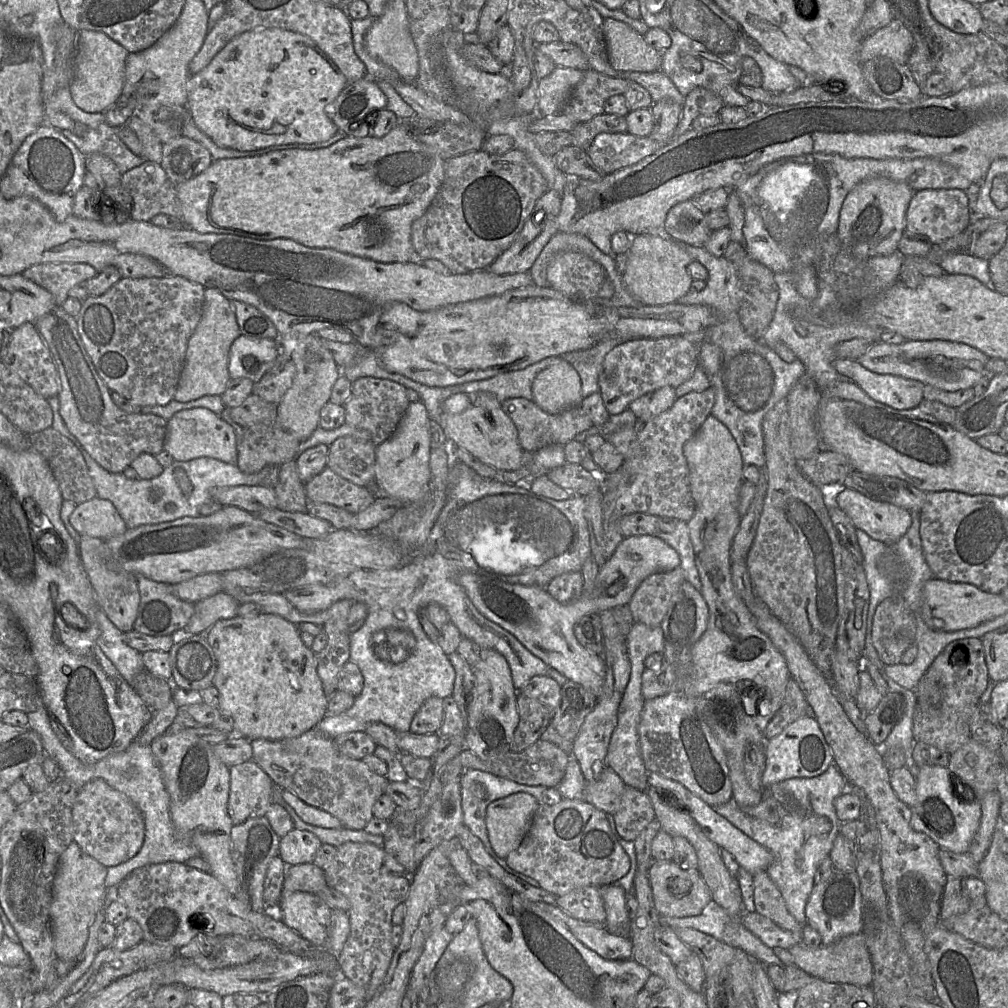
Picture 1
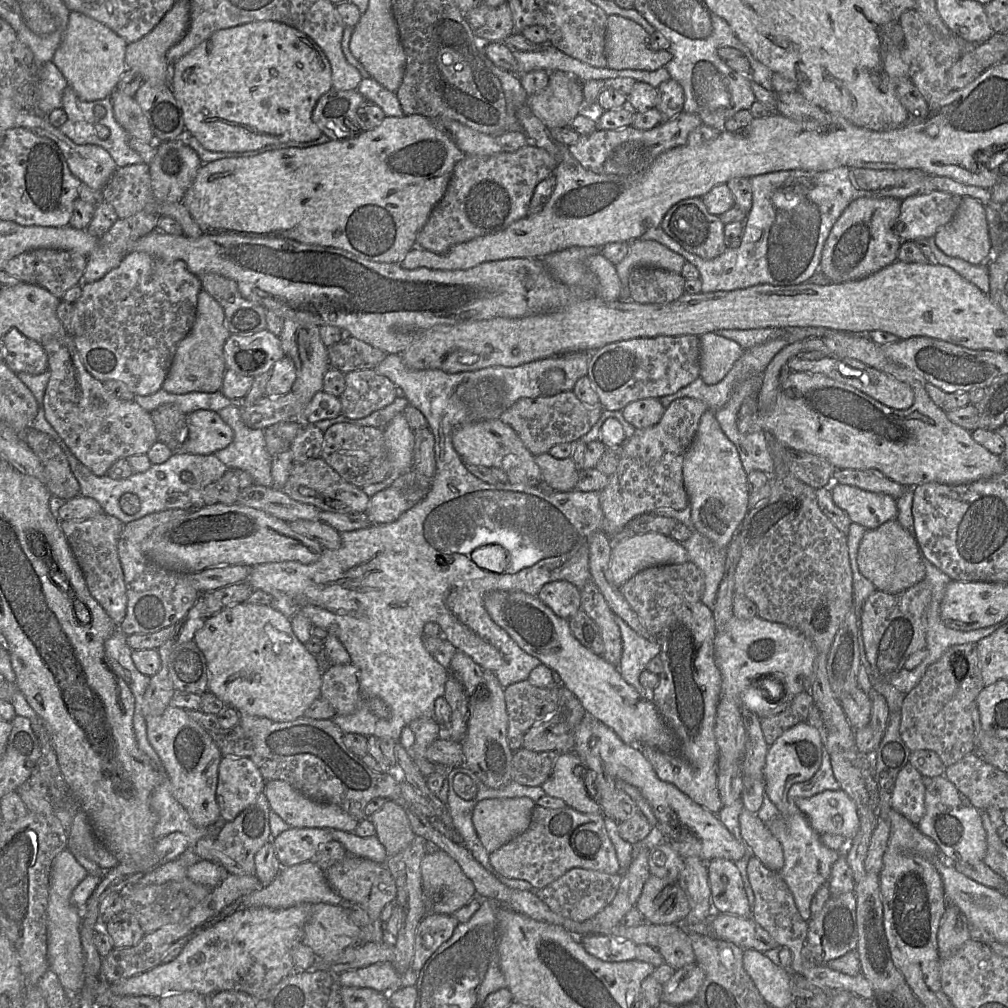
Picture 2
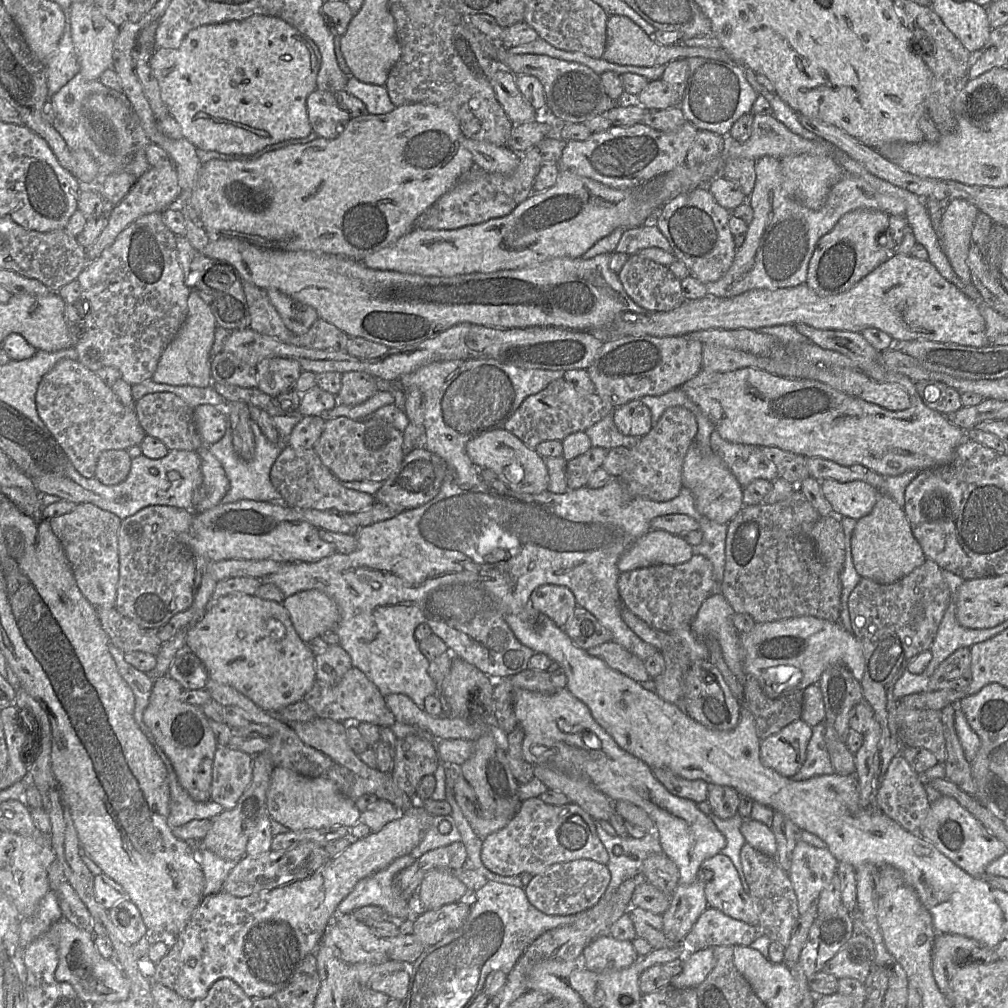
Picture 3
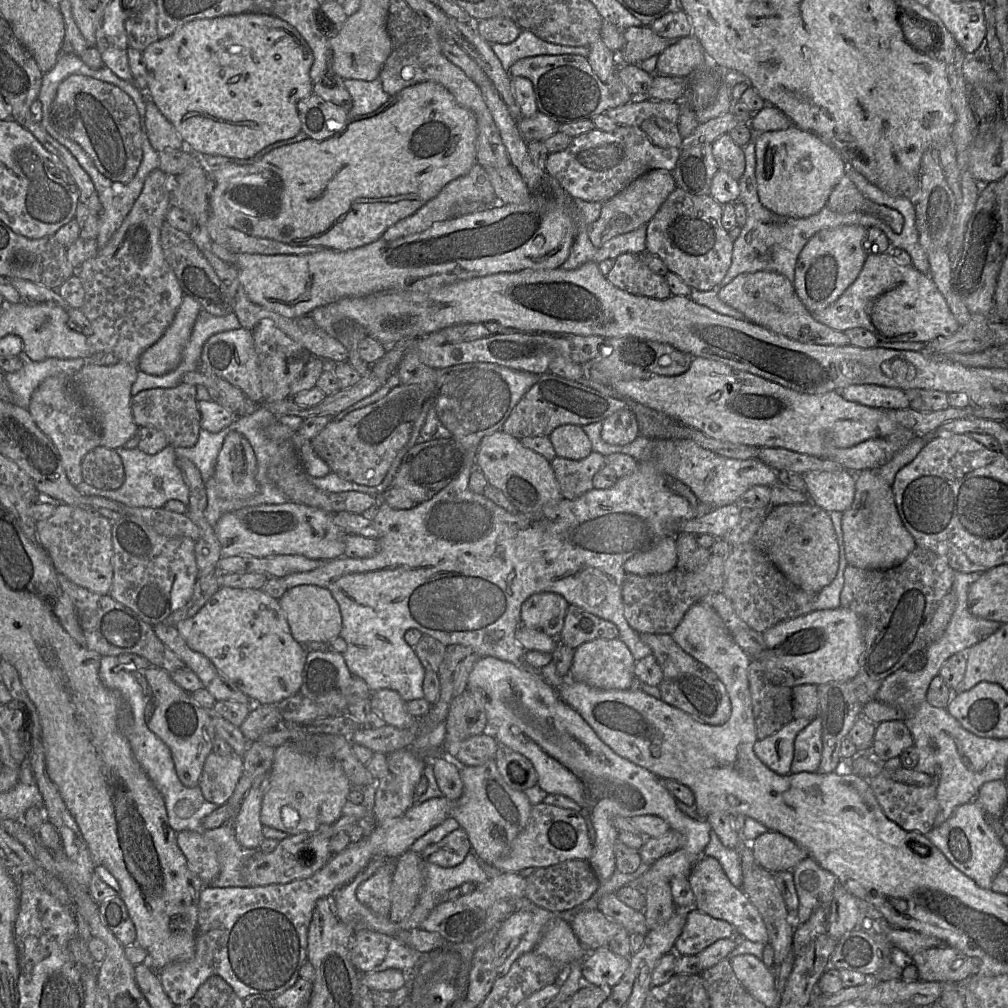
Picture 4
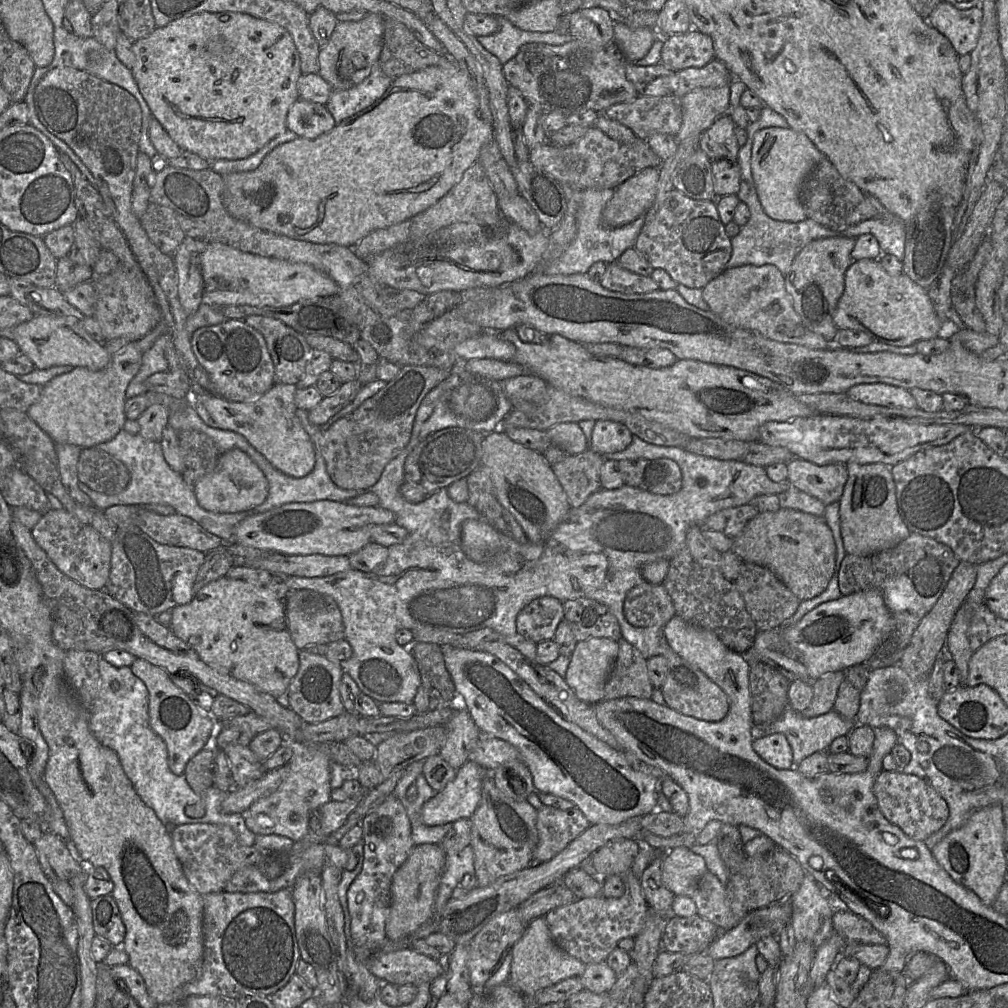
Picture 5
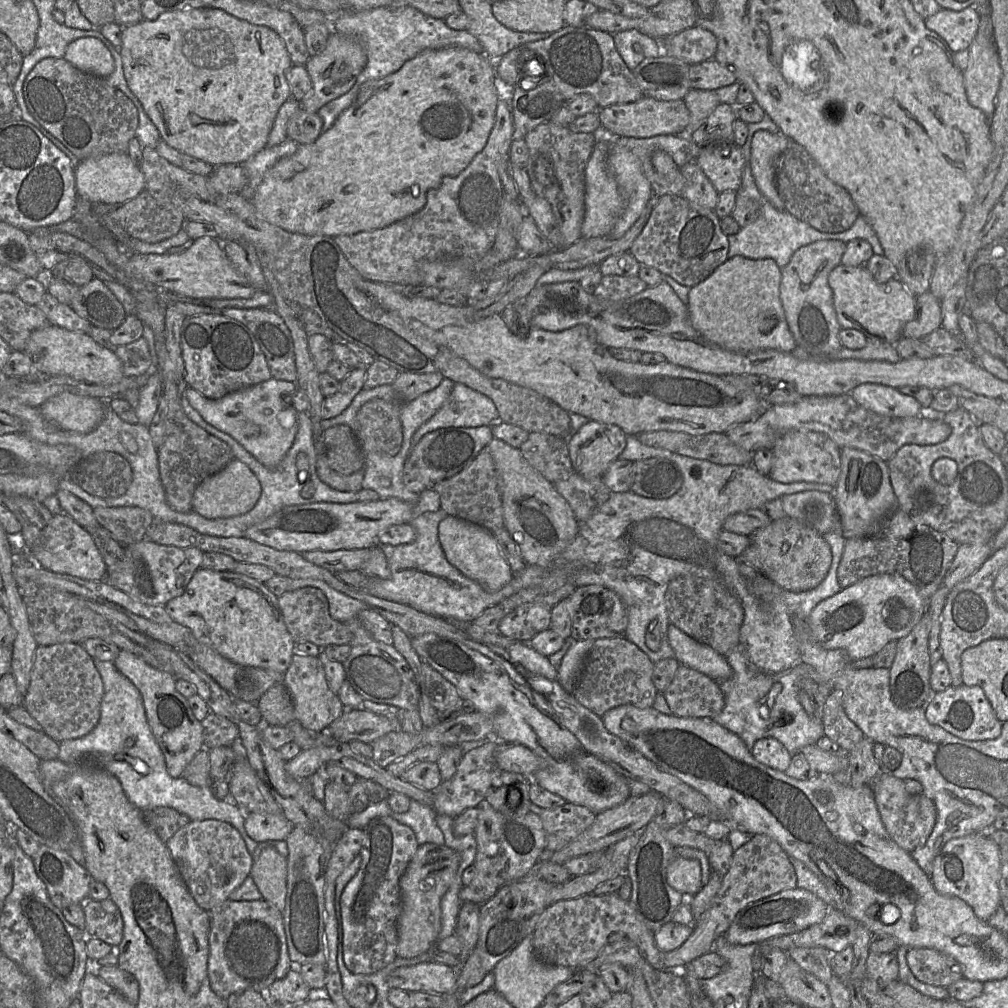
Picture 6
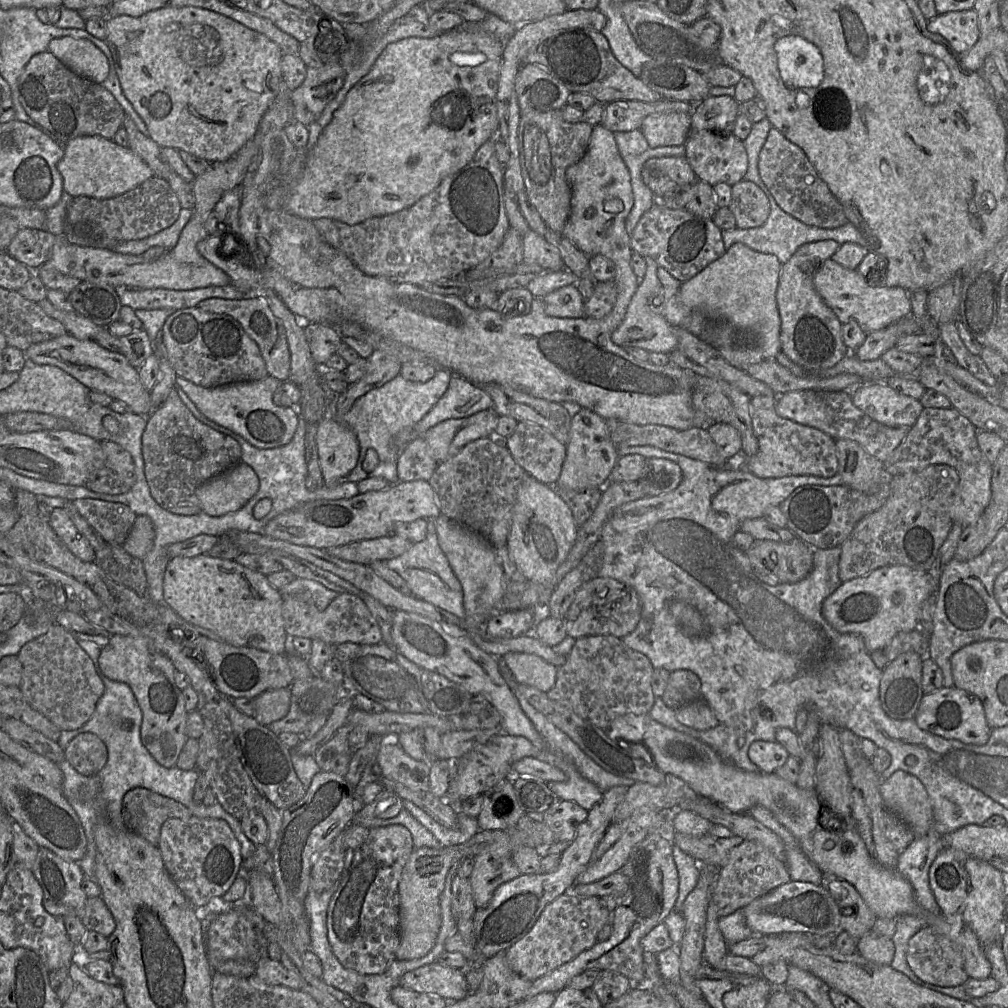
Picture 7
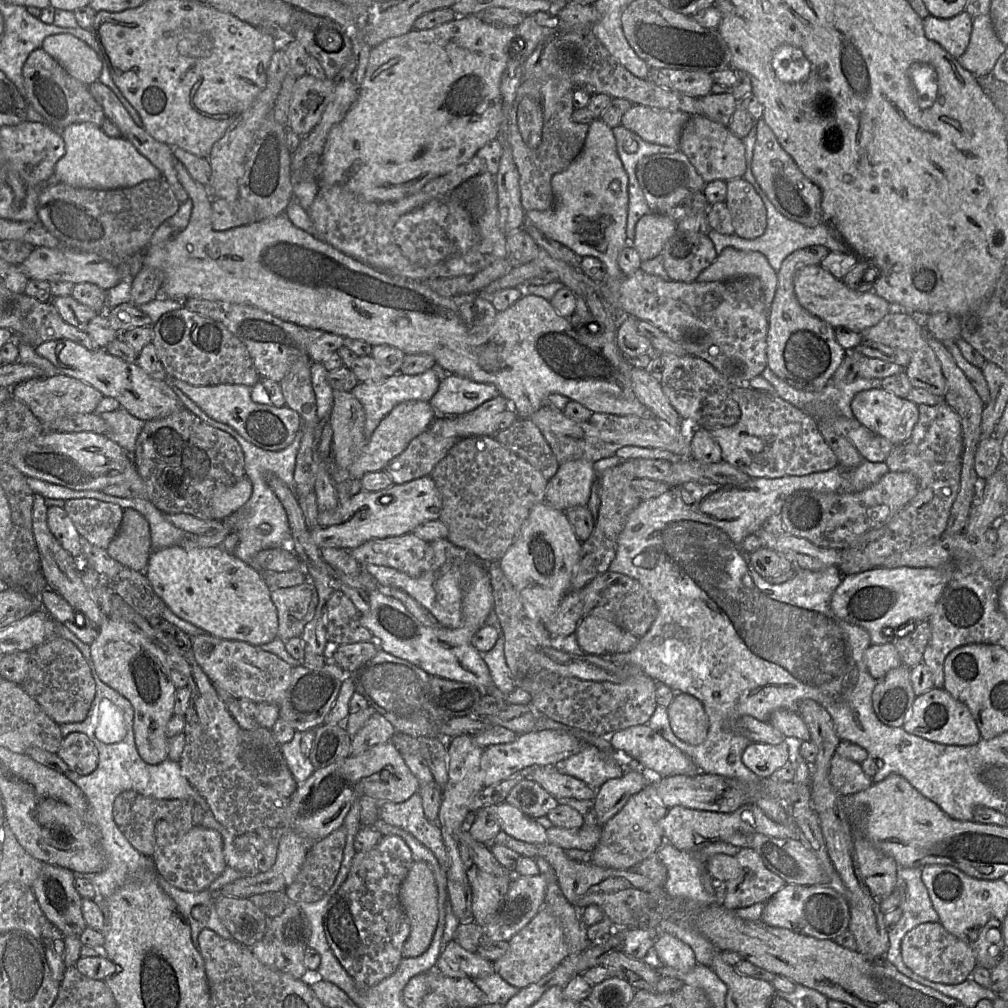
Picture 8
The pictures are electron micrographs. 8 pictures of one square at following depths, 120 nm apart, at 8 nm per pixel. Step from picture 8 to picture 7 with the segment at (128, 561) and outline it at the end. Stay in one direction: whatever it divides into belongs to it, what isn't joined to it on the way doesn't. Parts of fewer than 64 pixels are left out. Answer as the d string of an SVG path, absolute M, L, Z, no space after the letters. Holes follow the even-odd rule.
M137 515L122 548L130 556L142 560L152 550L154 538L155 531L151 518Z

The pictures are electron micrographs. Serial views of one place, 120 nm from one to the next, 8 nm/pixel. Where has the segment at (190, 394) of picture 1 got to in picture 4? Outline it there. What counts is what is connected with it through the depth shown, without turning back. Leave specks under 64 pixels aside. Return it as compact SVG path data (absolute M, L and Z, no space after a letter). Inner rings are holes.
M184 294L171 325L157 342L140 355L138 369L157 376L176 369L201 310L202 306L196 300Z

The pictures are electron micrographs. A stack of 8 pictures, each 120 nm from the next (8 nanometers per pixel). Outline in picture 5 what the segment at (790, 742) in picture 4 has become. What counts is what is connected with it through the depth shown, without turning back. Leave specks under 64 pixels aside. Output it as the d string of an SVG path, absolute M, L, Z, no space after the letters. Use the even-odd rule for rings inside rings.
M840 670L811 681L813 698L810 706L801 712L802 716L813 718L830 712L834 707L838 689L845 678L845 673L844 670ZM782 733L755 737L753 749L766 763L779 770L788 770L793 767L792 749Z

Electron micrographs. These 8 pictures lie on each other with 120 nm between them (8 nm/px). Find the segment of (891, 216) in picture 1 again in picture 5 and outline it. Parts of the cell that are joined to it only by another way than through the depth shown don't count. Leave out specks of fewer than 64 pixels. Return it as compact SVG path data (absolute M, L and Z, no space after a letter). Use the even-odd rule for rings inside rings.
M827 237L809 242L794 258L789 272L784 276L785 288L793 308L810 331L828 342L836 342L838 328L833 315L845 288L845 273L855 260L851 253L856 238Z

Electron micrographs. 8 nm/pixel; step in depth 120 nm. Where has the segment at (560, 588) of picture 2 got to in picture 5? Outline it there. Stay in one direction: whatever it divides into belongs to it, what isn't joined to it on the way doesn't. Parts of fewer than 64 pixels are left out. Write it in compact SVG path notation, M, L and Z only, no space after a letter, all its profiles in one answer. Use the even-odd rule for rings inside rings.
M551 596L540 597L529 602L517 614L517 634L534 643L550 640L563 619L563 602Z

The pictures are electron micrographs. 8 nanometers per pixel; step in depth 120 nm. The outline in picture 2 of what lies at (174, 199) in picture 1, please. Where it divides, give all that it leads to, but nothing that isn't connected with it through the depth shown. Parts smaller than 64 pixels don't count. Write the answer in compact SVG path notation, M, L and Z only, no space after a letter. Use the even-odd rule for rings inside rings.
M142 162L117 168L107 185L103 188L102 195L104 201L113 206L118 218L127 218L144 210L154 212L160 216L174 218L180 223L183 235L188 238L196 239L204 234L182 202L164 203L155 199L151 186L150 166L147 163Z

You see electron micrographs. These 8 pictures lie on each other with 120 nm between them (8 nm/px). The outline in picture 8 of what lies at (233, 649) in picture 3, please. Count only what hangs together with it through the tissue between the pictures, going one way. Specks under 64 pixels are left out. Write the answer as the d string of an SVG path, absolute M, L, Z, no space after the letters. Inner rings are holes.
M187 540L184 544L153 551L144 575L172 612L212 636L254 646L277 638L277 609L261 571L219 546L190 546Z

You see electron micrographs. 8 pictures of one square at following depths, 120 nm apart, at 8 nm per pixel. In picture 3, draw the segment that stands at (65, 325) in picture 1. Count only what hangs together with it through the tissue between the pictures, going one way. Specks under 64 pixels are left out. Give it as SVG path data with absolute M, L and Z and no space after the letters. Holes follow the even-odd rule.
M62 359L38 384L36 409L75 469L85 478L95 478L97 460L106 450L127 450L146 436L135 408L126 407L94 371L79 361Z

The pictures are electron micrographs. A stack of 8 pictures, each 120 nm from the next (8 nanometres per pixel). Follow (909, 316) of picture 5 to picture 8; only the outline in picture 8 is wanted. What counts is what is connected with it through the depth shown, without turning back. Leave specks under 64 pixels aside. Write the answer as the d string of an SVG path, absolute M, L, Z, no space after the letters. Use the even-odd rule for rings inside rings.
M820 264L804 266L794 276L794 292L799 304L810 314L830 324L862 331L876 325L894 307L871 290L857 291L845 285Z

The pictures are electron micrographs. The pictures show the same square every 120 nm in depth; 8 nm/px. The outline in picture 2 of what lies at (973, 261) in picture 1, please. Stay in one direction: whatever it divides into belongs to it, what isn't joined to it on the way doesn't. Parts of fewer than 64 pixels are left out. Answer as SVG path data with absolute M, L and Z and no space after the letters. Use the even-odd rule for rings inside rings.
M930 237L927 240L933 253L933 261L931 263L936 263L942 266L950 267L963 278L977 286L983 293L988 294L988 262L974 265L960 258L953 258L947 256L941 250L938 249L933 237Z

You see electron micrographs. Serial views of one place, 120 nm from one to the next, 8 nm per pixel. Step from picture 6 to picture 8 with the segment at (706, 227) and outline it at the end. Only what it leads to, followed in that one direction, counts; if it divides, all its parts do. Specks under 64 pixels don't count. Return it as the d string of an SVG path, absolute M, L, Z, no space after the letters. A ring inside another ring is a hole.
M676 231L663 246L662 256L668 277L688 283L695 281L718 254L707 234Z

